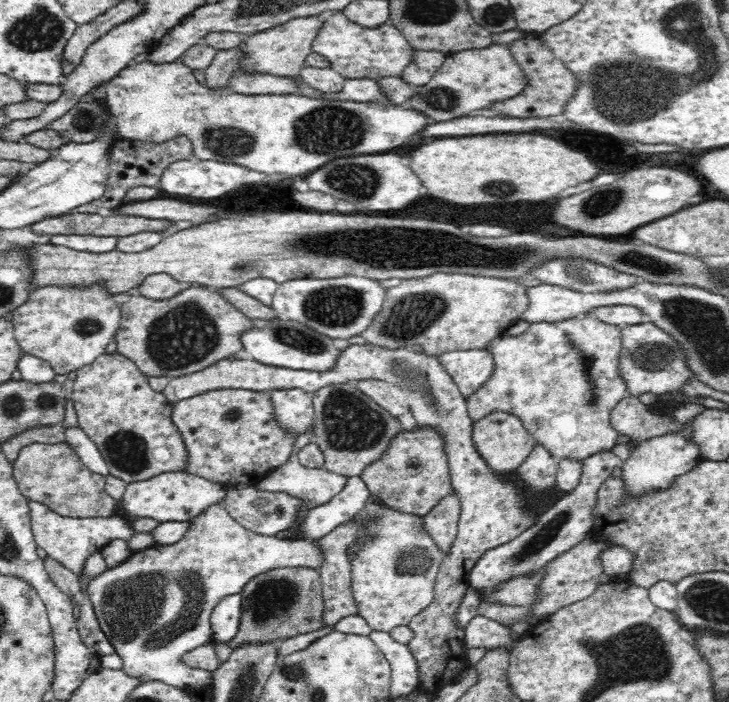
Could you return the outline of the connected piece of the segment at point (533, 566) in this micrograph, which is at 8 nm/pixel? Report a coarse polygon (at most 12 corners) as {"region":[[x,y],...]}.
{"region":[[622,460],[582,462],[580,482],[530,528],[486,550],[470,586],[532,574],[591,538],[598,491]]}

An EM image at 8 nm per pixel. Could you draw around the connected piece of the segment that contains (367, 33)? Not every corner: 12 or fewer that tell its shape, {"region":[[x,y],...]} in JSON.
{"region":[[329,12],[311,50],[345,79],[400,77],[414,48],[389,20]]}

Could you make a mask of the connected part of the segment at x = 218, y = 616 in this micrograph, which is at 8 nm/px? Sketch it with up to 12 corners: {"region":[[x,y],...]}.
{"region":[[241,593],[227,596],[210,617],[213,642],[238,634]]}

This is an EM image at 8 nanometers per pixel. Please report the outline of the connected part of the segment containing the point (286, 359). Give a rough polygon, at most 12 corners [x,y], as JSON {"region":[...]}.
{"region":[[283,318],[241,335],[262,364],[324,372],[334,340]]}

